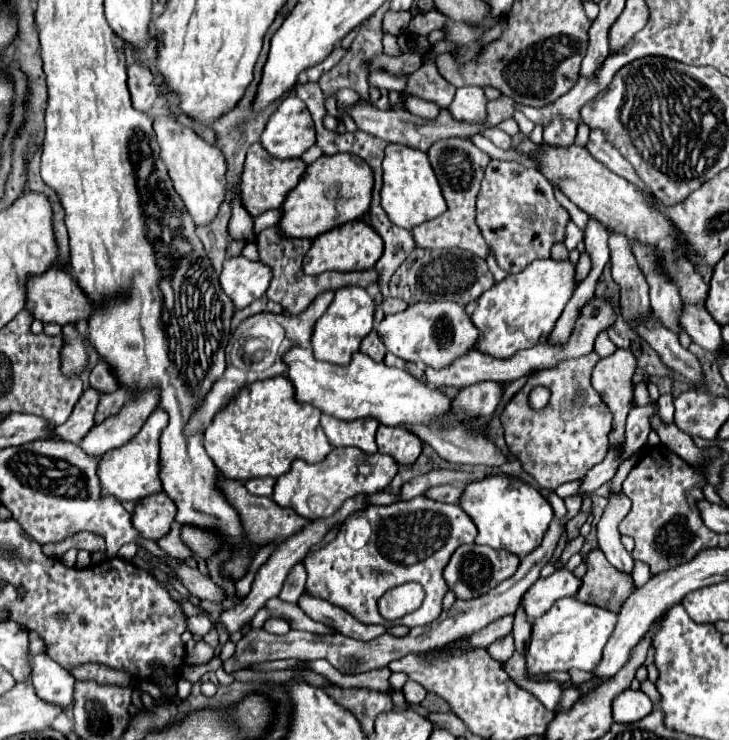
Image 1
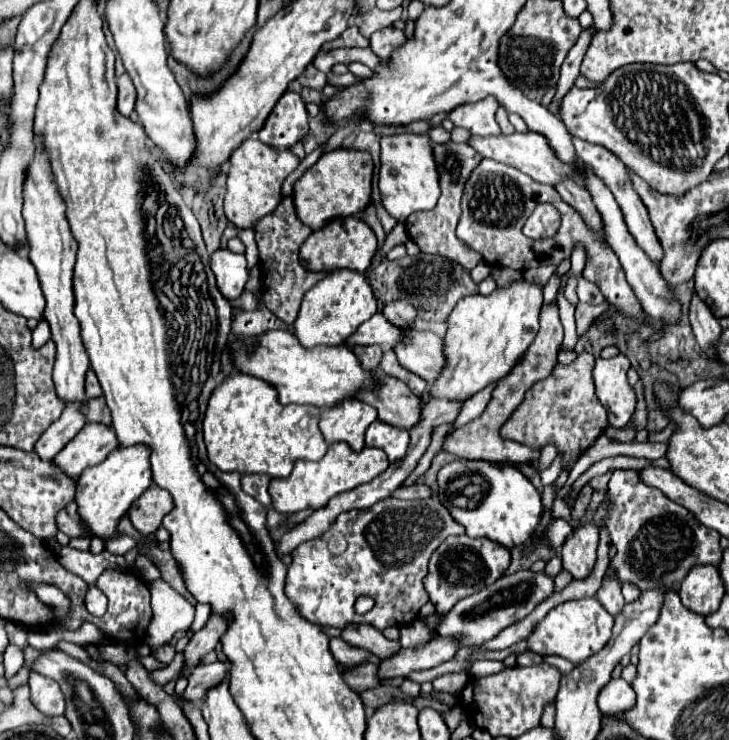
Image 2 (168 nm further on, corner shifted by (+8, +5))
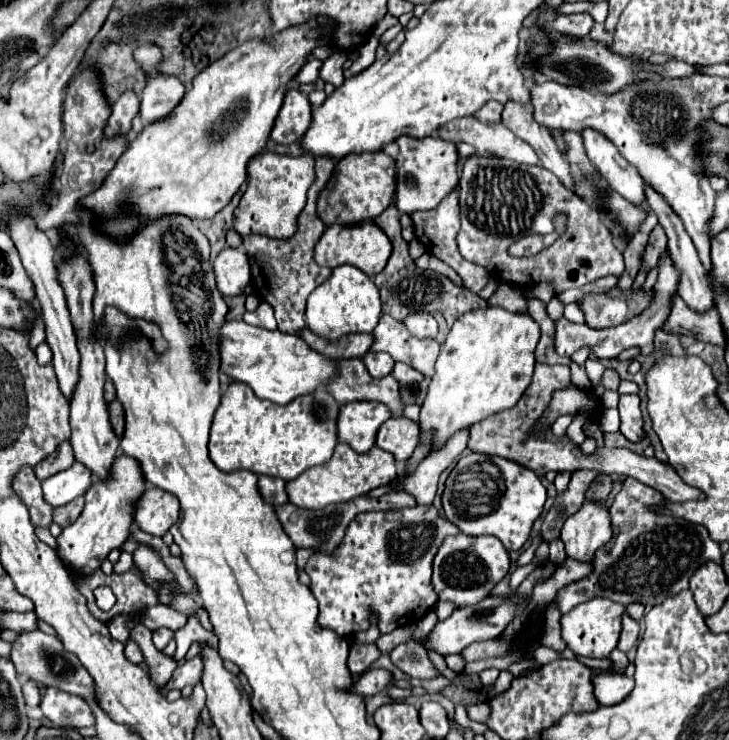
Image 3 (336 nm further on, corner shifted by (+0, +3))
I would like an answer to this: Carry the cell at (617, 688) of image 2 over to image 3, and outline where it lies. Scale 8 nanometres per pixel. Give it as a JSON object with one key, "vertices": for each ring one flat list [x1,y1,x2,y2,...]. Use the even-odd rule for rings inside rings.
{"vertices":[[614,673,596,675,592,683,594,683,594,695,600,705,614,705,618,701,624,701,634,689,632,677,614,675]]}

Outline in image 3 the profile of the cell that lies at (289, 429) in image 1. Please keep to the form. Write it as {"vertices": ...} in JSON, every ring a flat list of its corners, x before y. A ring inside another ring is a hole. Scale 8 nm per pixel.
{"vertices":[[232,381,222,395,210,431,210,459,220,471,252,471,256,475,280,477,292,481,314,465,326,463,336,447,336,417,340,405,326,389,298,397,288,405,276,405,258,399,254,391,240,381]]}

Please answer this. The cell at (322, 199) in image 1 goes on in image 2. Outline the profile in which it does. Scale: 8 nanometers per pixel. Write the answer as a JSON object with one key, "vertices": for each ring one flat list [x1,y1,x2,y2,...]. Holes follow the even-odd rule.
{"vertices":[[334,149,324,153,318,163,294,185,294,205,298,217,312,229,320,229,330,219,362,213,372,197,372,175,374,163,366,151]]}

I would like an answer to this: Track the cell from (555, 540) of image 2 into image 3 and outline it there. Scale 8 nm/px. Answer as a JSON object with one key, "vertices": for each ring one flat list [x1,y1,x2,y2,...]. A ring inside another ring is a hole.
{"vertices":[[556,537,554,541,550,541,550,561,552,563,564,563,566,559,566,553,564,553,564,545,560,541,560,537]]}

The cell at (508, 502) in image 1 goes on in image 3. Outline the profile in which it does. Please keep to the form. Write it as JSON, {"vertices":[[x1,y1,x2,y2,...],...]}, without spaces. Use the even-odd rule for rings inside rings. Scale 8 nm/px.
{"vertices":[[470,453,462,457,446,479,442,493,444,515,458,525,464,535,492,535,502,541,508,551,522,549,530,539,534,521,542,515,546,503,546,487,538,475,514,461,502,457]]}

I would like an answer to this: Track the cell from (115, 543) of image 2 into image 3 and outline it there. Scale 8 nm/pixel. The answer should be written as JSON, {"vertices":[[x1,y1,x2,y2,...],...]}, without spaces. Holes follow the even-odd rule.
{"vertices":[[121,551,118,562,113,565,113,571,116,573,124,573,130,570,133,565,134,562,132,554]]}

